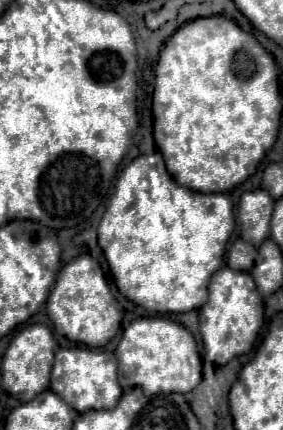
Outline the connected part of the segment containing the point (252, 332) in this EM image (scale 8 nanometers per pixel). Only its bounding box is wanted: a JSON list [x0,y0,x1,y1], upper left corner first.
[199,266,263,364]

